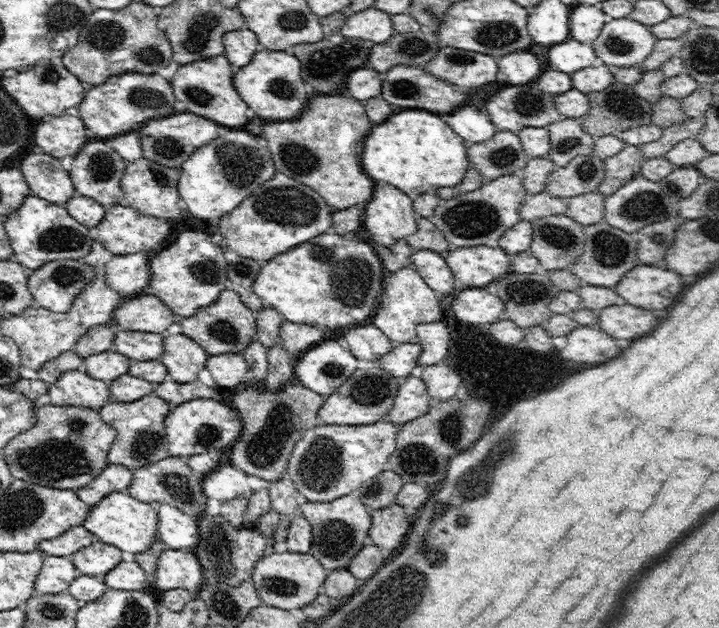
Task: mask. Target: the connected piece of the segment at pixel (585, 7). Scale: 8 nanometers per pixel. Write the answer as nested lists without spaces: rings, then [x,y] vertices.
[[[578,3],[570,11],[570,38],[583,43],[596,40],[607,21],[603,9],[597,5]]]

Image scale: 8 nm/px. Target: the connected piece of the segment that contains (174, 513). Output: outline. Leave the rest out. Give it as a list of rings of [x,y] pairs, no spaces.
[[[170,504],[155,506],[158,509],[158,534],[166,547],[193,551],[199,540],[199,521]]]

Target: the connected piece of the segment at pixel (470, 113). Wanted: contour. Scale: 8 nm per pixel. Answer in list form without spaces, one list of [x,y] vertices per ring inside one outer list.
[[[464,105],[452,111],[450,126],[454,128],[456,134],[462,136],[466,148],[490,140],[496,133],[489,115],[486,116],[478,110],[473,110],[472,107]]]

